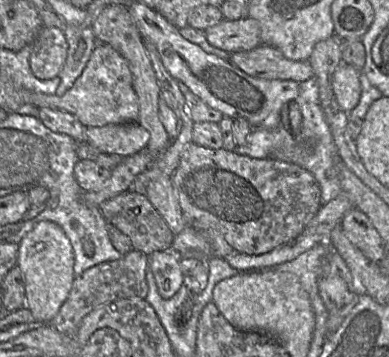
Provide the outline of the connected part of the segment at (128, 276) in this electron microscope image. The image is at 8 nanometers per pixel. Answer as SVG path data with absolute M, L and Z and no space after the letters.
M132 249L118 260L99 263L75 276L67 299L49 324L58 332L76 338L81 321L94 309L117 299L145 299L148 293L146 271L149 269L149 258L144 252Z

